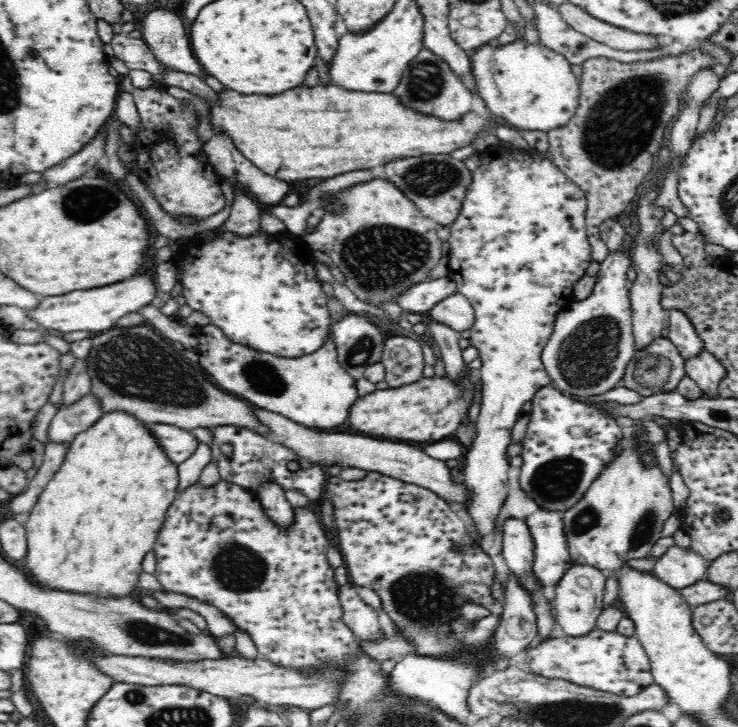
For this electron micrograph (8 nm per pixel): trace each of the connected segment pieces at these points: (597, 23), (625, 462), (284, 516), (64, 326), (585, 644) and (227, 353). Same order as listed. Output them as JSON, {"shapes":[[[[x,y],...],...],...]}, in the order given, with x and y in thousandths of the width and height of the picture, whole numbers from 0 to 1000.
{"shapes":[[[[770,3],[751,10],[776,41],[802,52],[806,58],[835,69],[886,69],[900,63],[902,54],[878,47],[862,47],[846,39],[828,36],[827,32],[798,21],[794,14]]],[[[864,604],[854,605],[854,613],[835,613],[835,627],[832,633],[821,641],[818,649],[802,663],[797,677],[775,696],[772,702],[764,704],[764,740],[770,750],[770,759],[776,776],[799,777],[820,788],[839,783],[856,768],[875,768],[881,754],[897,740],[897,726],[908,710],[919,708],[919,702],[913,696],[911,671],[907,659],[897,652],[894,638],[877,644],[869,629],[871,622],[885,619],[883,609],[873,609]]],[[[370,660],[350,670],[346,684],[351,686],[359,707],[381,726],[393,726],[398,719],[400,702],[388,686],[386,675]]],[[[205,369],[201,377],[182,380],[168,388],[157,388],[152,393],[138,393],[130,399],[108,399],[84,407],[60,409],[46,426],[35,426],[37,435],[47,440],[57,454],[80,454],[81,457],[103,457],[119,454],[125,459],[145,455],[157,448],[160,439],[173,431],[186,429],[192,421],[201,421],[211,410],[211,392],[206,385]]],[[[802,865],[785,876],[737,878],[728,889],[713,891],[715,909],[726,927],[740,933],[759,933],[783,944],[821,949],[829,955],[862,957],[873,944],[885,938],[881,906],[862,875],[852,876],[836,868]]],[[[285,444],[275,450],[266,450],[262,454],[268,469],[266,484],[270,488],[268,501],[276,503],[276,509],[286,514],[297,534],[333,550],[343,558],[350,558],[366,567],[381,569],[404,583],[423,590],[450,590],[466,583],[472,575],[477,556],[486,546],[482,527],[484,523],[472,514],[470,509],[461,501],[457,491],[455,475],[450,466],[450,457],[444,458],[439,473],[423,487],[411,491],[379,491],[374,487],[350,483],[333,475],[312,470],[304,455]]]]}

